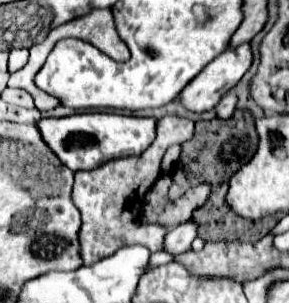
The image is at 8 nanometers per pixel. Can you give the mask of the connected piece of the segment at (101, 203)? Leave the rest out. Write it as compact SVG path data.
M167 115L159 119L157 125L157 137L149 145L147 151L143 151L137 157L123 157L107 161L107 165L99 165L91 171L77 171L75 173L75 187L73 187L73 201L81 211L81 231L79 231L79 243L81 243L81 257L83 265L93 265L99 259L113 255L123 245L145 245L151 253L162 251L165 235L169 233L163 225L143 225L135 223L131 215L131 203L133 195L137 197L137 191L141 189L141 201L145 199L147 191L153 187L161 173L161 159L169 145L173 143L185 143L193 137L193 121L177 115Z

